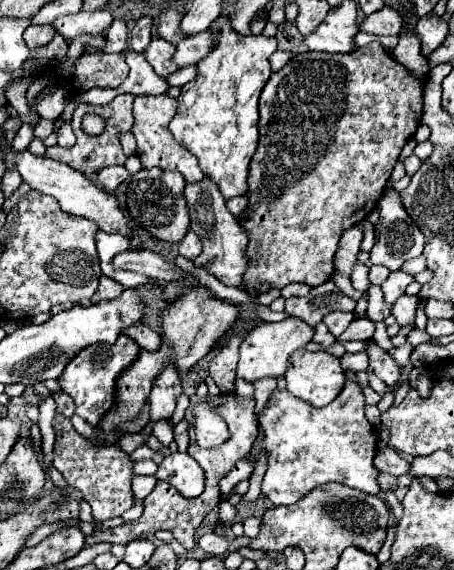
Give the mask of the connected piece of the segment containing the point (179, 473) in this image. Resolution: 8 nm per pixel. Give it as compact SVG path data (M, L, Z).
M181 452L165 456L159 464L155 478L169 482L185 498L197 498L203 492L205 482L203 468L189 454Z

